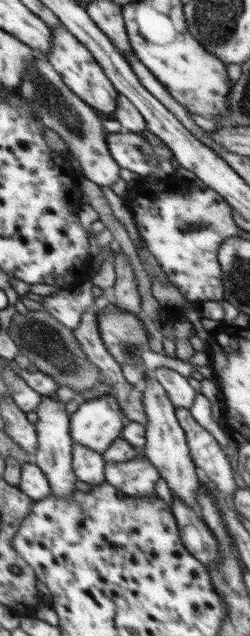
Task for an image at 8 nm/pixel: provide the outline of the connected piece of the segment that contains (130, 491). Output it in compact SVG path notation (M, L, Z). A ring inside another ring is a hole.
M140 452L137 457L127 462L105 463L104 478L108 484L115 485L122 493L137 500L142 496L157 495L154 488L161 476L155 465Z

